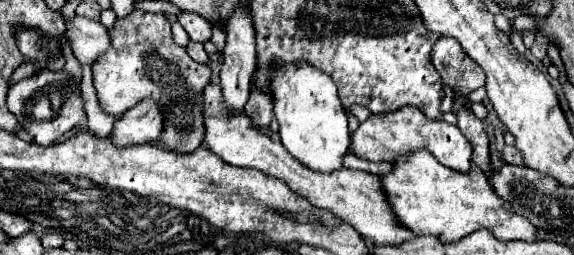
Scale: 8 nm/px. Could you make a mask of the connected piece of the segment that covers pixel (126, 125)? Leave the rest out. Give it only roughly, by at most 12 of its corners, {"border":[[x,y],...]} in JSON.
{"border":[[142,100],[114,122],[116,146],[160,138],[164,116]]}

